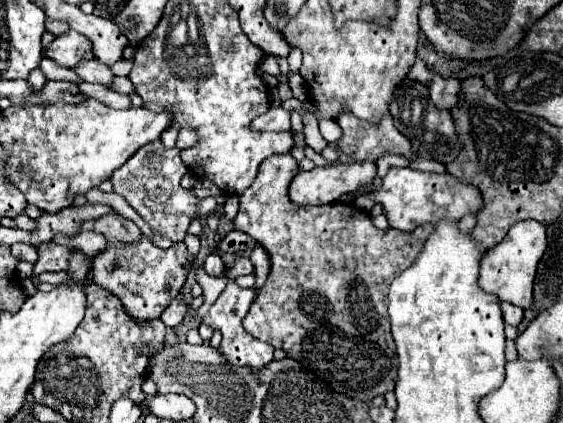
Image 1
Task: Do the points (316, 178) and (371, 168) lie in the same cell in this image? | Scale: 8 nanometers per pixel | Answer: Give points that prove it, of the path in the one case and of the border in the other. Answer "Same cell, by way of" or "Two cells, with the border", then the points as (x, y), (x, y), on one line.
Same cell, by way of (340, 187)

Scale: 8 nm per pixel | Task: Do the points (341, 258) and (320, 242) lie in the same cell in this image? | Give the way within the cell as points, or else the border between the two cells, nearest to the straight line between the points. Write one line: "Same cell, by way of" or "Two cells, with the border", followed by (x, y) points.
Same cell, by way of (328, 254)

